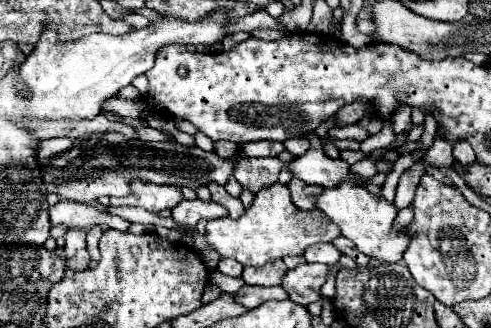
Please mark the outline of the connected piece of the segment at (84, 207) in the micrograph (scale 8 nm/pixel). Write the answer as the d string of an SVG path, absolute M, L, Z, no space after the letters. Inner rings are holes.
M57 202L49 208L51 224L65 224L67 228L79 228L89 230L93 226L107 226L119 232L125 232L131 222L119 216L111 216L91 204L79 204L79 202Z

